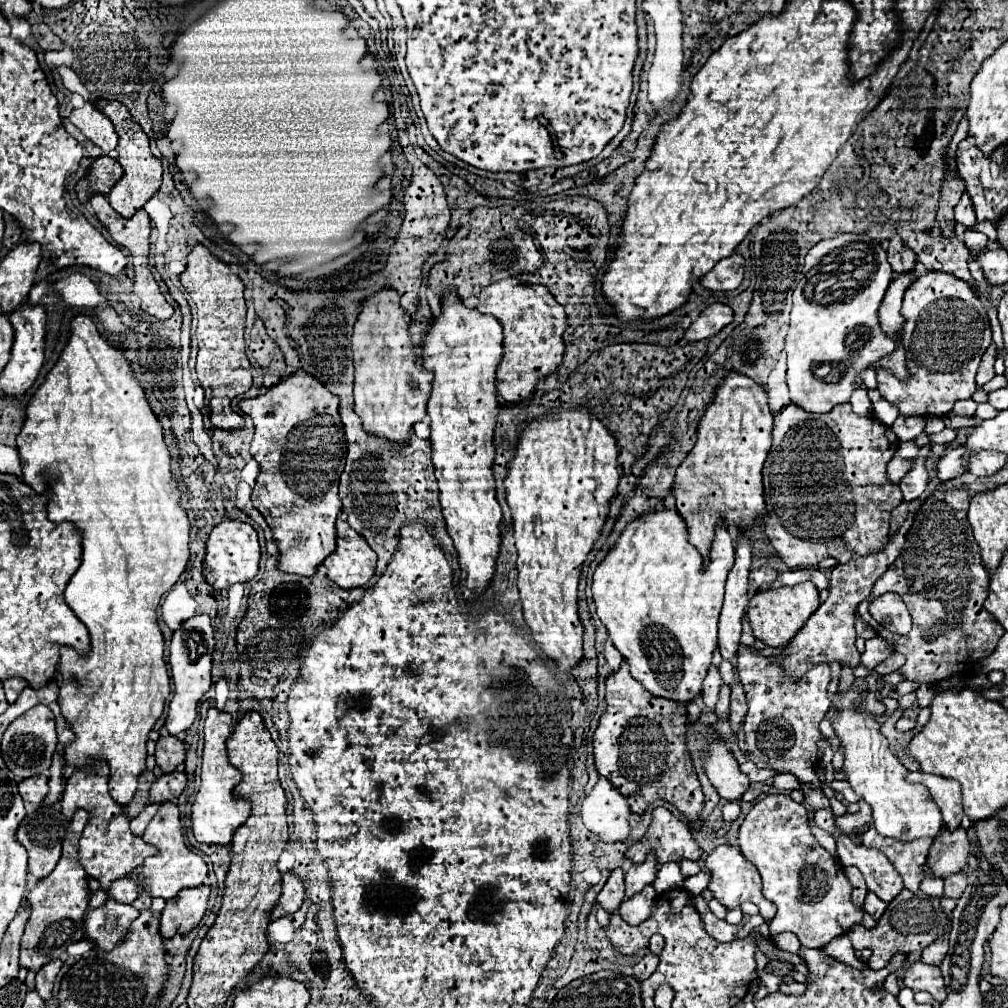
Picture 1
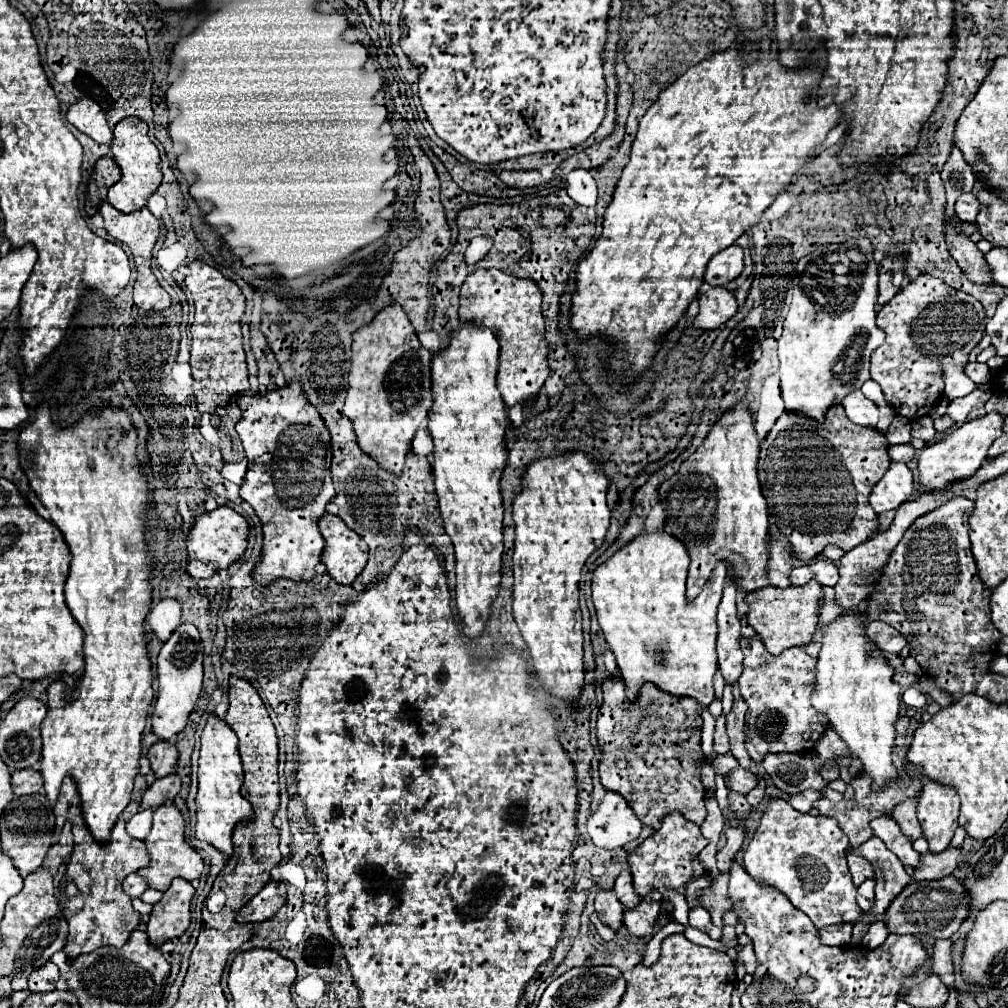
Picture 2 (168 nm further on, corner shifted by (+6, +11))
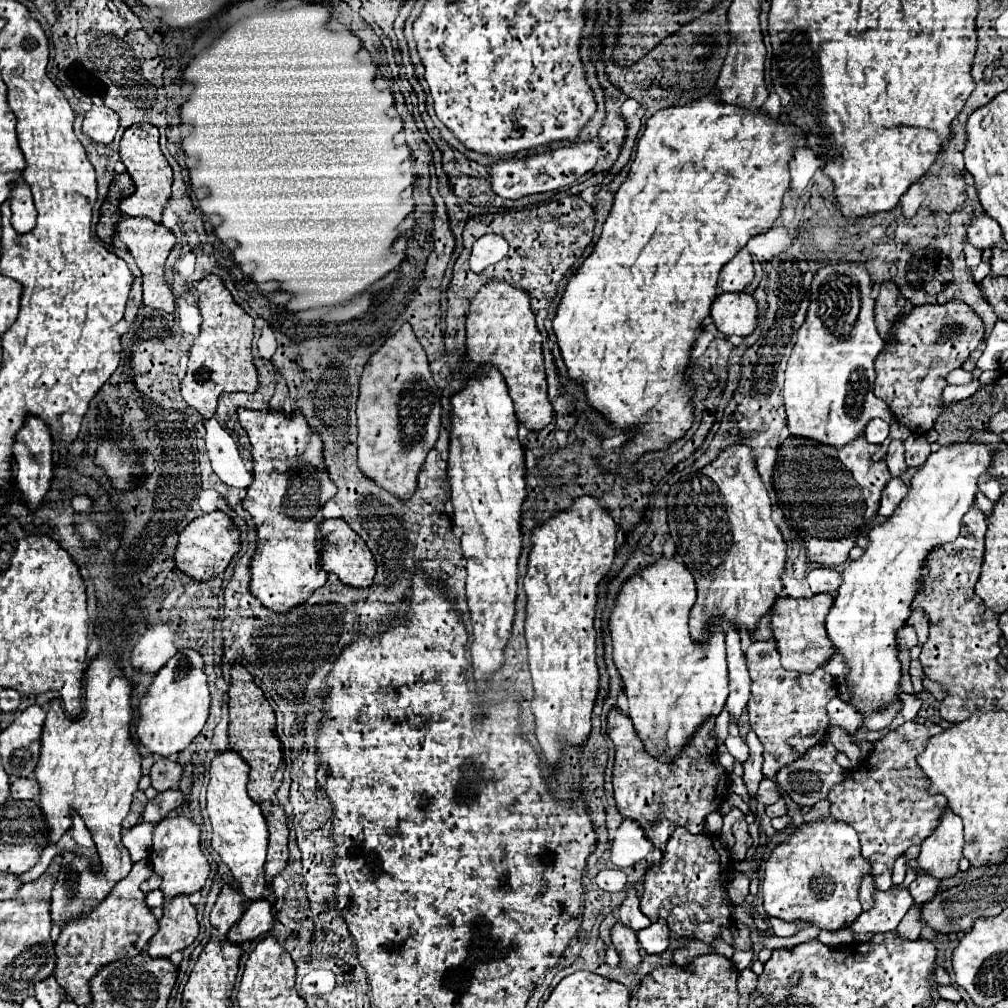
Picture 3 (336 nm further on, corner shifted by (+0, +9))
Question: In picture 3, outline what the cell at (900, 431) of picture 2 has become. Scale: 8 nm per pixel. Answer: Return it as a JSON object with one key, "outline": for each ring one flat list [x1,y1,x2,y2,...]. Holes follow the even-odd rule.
{"outline":[[902,441,890,443,886,465,888,465,888,471,890,471,892,477,900,477,908,469,908,465,904,463,904,443]]}

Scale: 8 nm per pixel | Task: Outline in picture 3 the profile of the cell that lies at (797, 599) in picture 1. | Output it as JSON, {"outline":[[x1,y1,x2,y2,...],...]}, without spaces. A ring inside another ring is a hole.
{"outline":[[822,593,814,595,812,599,778,599,774,603,774,609,770,611,772,617,772,631,774,639,780,649,782,657,782,667,788,671,798,671,798,673,812,673,818,667,824,667,828,659,836,653,832,641,826,635,824,619,834,605,834,597]]}

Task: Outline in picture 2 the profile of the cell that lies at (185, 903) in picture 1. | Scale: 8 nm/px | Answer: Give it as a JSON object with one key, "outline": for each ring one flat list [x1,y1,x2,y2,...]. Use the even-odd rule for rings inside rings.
{"outline":[[174,879,164,891,164,897,154,905,146,933,152,943,162,945,172,937,180,937,190,925,190,901,194,897,190,881]]}

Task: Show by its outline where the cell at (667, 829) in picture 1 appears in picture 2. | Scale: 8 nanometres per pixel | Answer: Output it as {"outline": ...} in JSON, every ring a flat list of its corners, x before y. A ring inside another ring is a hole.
{"outline":[[678,811,668,813,662,819,660,829,656,829,648,839,644,839,628,855,628,863,630,863,630,871,632,871,632,877,634,877,636,893,642,897,642,895,648,895,648,891,652,891,652,887,656,887,656,889,662,891,662,895,664,895,662,901,664,903,668,903,666,891,670,887,678,889,680,893,684,893,684,883,690,877,704,873,704,867,698,863,696,857,706,845,708,845,708,841,702,837,698,825,690,823,688,819,684,819,684,815,678,813]]}

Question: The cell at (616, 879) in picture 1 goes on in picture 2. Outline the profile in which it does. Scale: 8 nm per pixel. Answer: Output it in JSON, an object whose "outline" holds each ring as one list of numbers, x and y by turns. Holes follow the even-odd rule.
{"outline":[[600,889,600,891,596,893,594,907,596,907,598,917,600,917,602,923,606,923,608,927,612,927,614,931,618,931,618,927,622,927,624,905,616,899,614,889]]}

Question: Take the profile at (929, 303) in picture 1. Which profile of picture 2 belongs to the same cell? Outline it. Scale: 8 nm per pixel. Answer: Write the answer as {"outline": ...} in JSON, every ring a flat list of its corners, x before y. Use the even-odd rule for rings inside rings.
{"outline":[[922,273,900,289,878,311,878,327,886,331,884,347,870,357,870,377,882,387,896,415,924,417,944,397,942,365,966,365,970,351,984,335,984,307,970,293,952,289,942,279]]}

